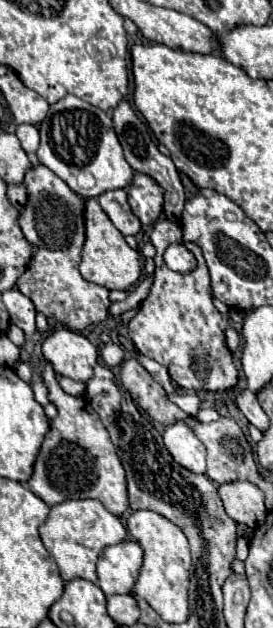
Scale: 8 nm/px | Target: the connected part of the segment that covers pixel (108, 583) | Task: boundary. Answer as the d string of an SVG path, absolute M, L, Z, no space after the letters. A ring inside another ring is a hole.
M121 541L105 547L97 561L97 575L101 591L109 595L129 593L139 577L143 551L137 541Z

